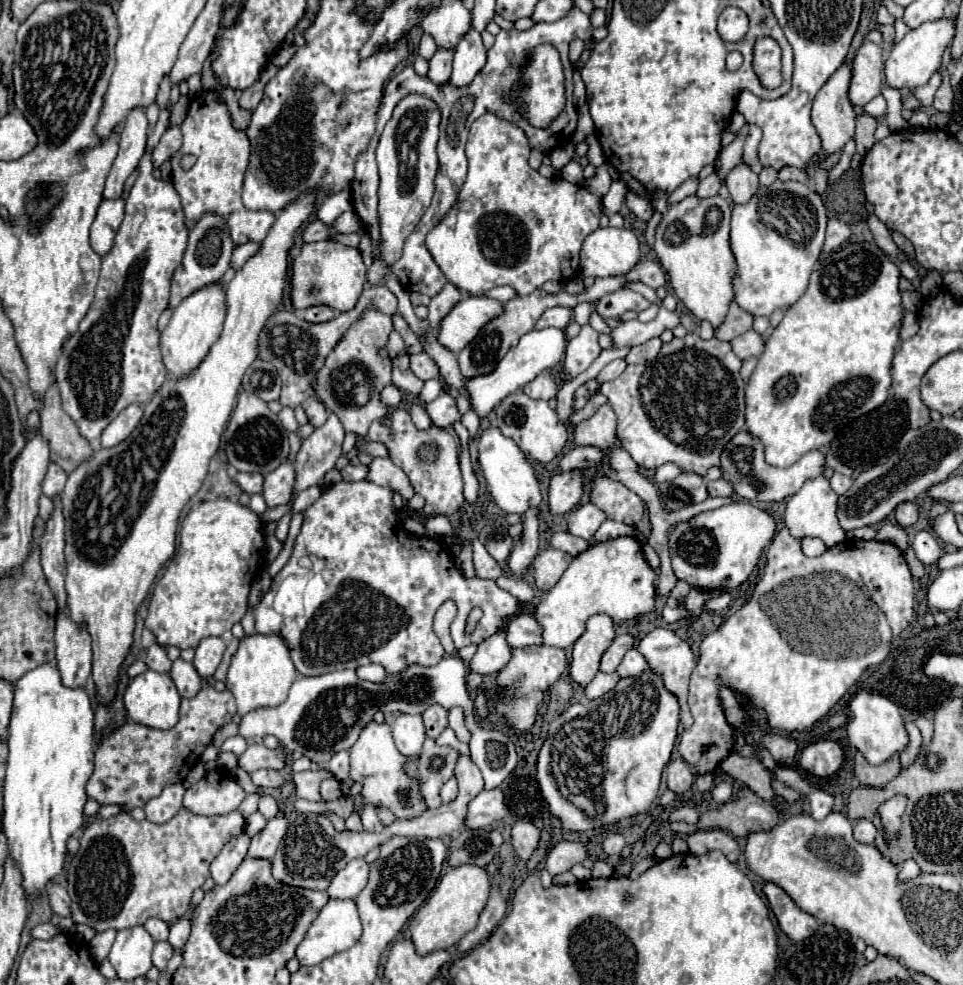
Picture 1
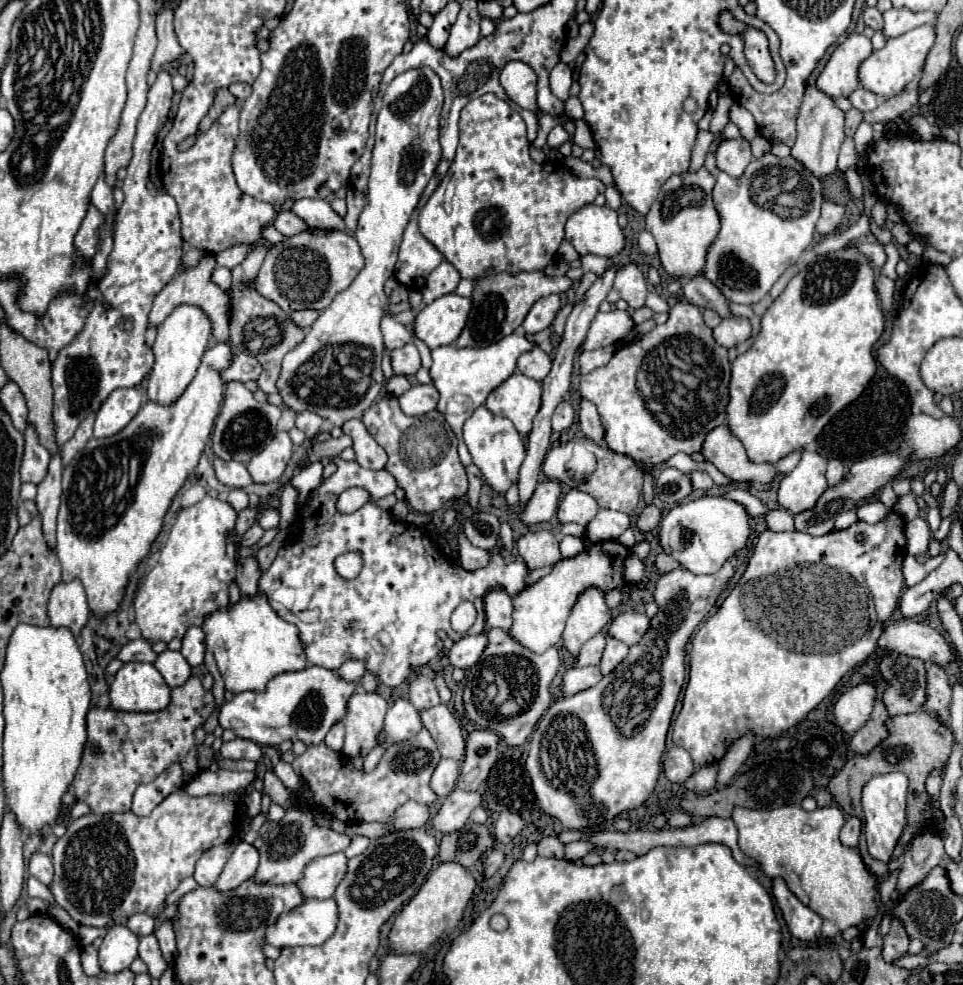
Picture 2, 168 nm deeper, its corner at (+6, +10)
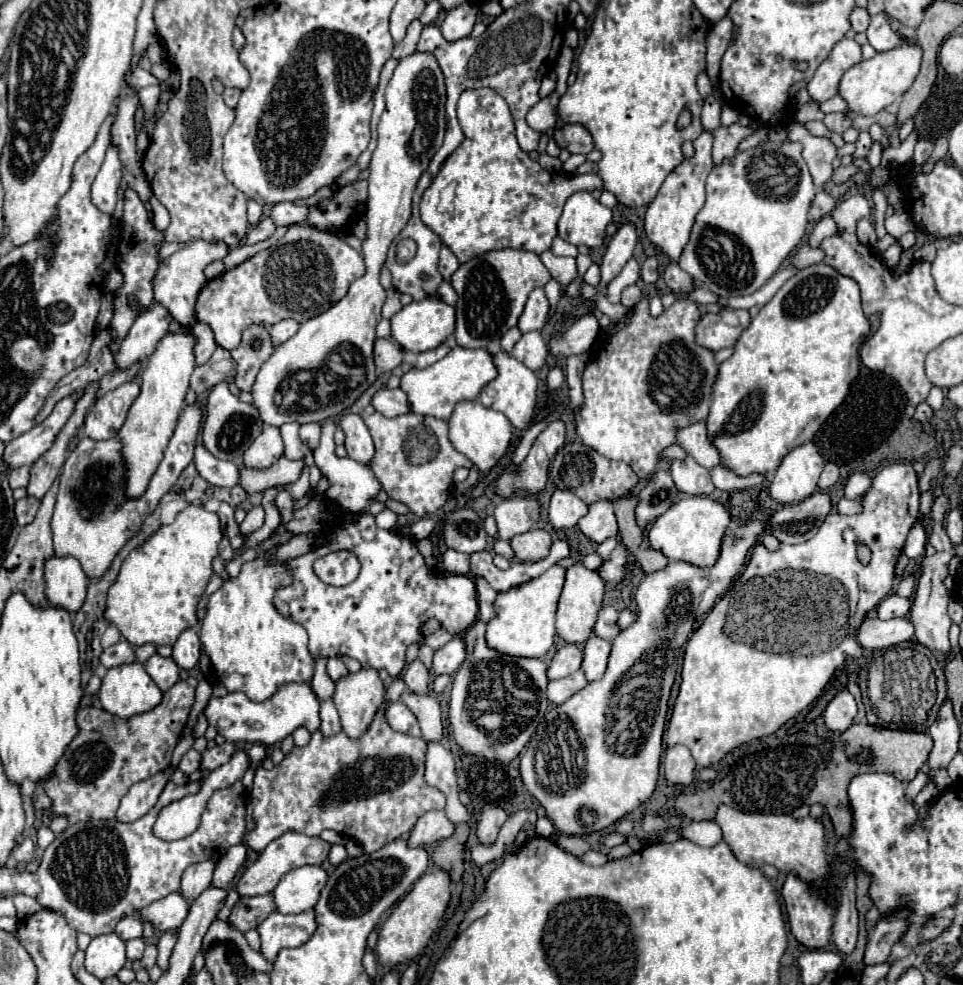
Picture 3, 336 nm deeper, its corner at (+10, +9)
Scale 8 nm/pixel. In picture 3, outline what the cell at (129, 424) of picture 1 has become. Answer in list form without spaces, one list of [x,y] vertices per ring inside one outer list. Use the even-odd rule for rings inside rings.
[[[135,381],[123,383],[121,387],[105,393],[85,417],[83,435],[89,439],[111,439],[119,433],[125,423],[131,403],[139,395],[139,385]]]

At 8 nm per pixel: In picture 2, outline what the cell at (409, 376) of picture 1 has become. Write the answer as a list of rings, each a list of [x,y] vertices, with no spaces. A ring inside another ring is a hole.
[[[385,316],[381,320],[381,330],[383,330],[383,338],[385,338],[385,346],[405,346],[407,342],[411,342],[413,334],[407,326],[399,324],[397,320],[393,320],[393,316]]]

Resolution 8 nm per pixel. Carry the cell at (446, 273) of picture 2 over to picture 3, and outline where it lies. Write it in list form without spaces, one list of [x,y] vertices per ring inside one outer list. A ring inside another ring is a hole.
[[[441,247],[441,257],[439,257],[439,271],[443,275],[443,281],[449,283],[449,277],[459,269],[459,263],[457,263],[457,257],[447,249],[447,247]]]

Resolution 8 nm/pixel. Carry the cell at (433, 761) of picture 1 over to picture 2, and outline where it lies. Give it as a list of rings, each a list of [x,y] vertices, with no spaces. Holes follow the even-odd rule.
[[[425,728],[405,740],[391,744],[385,754],[381,756],[379,764],[371,772],[355,770],[351,758],[345,758],[341,752],[327,748],[323,742],[315,746],[307,746],[307,750],[293,760],[293,770],[301,778],[301,786],[297,790],[287,788],[273,770],[267,770],[263,776],[263,794],[271,798],[273,804],[283,806],[285,810],[293,808],[301,800],[301,792],[307,788],[313,802],[325,808],[333,818],[343,822],[391,822],[395,810],[409,800],[415,800],[425,806],[437,804],[437,794],[431,790],[429,780],[439,764],[439,750],[435,740],[425,732]]]

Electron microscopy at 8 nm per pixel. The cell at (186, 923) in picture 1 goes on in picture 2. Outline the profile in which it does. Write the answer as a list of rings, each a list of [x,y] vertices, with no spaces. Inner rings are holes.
[[[167,920],[167,922],[161,922],[155,930],[155,936],[159,940],[159,948],[161,948],[161,954],[163,958],[171,964],[175,960],[175,932],[173,932],[173,922]]]

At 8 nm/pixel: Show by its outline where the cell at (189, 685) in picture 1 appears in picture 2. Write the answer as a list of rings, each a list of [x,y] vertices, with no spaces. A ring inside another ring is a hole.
[[[165,650],[163,654],[159,654],[155,660],[155,668],[161,672],[169,688],[185,684],[187,678],[191,676],[191,666],[187,664],[187,660],[181,656],[181,652],[173,650]]]

